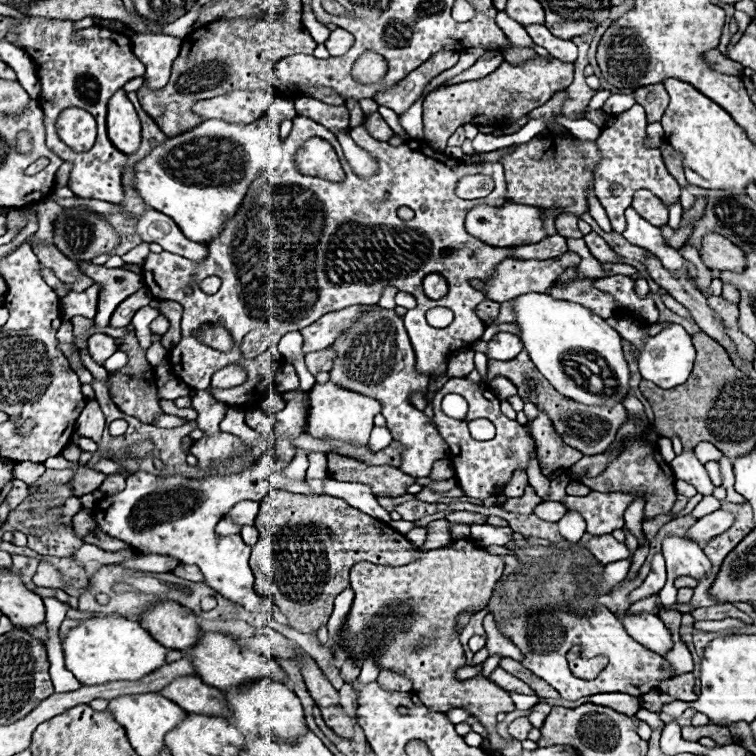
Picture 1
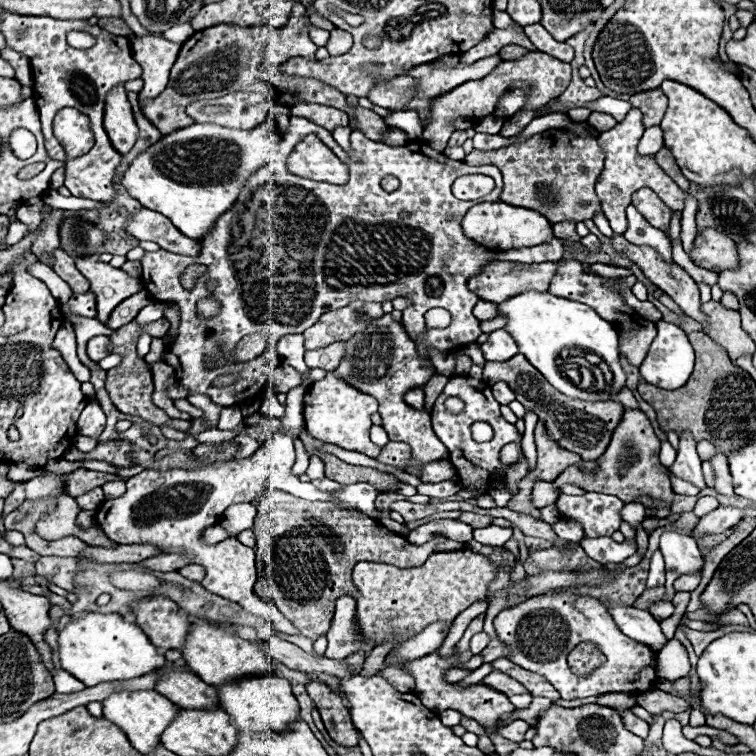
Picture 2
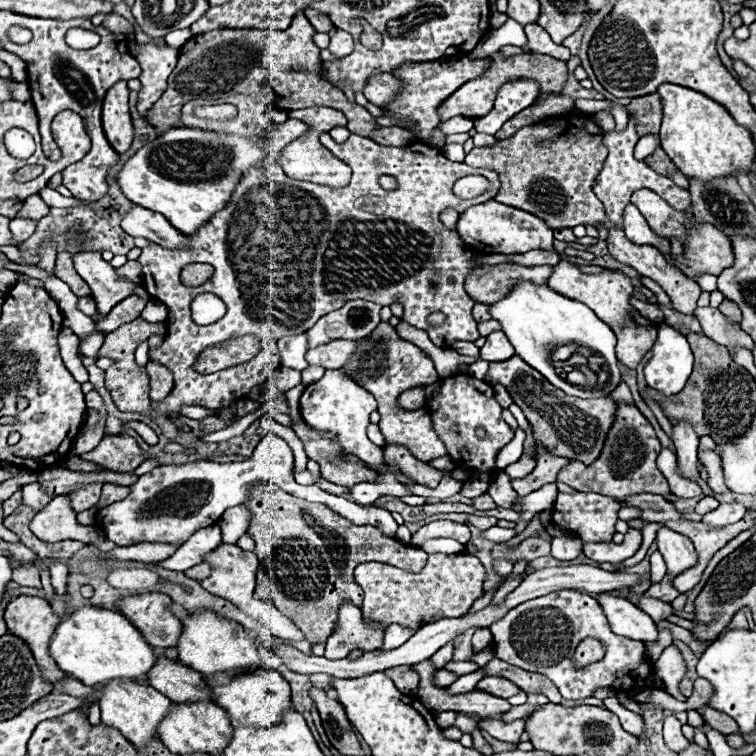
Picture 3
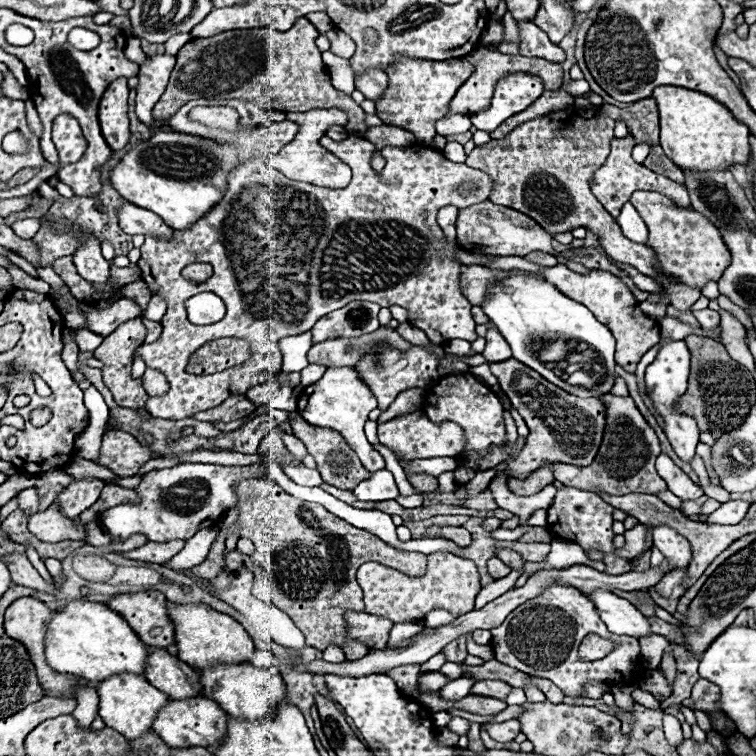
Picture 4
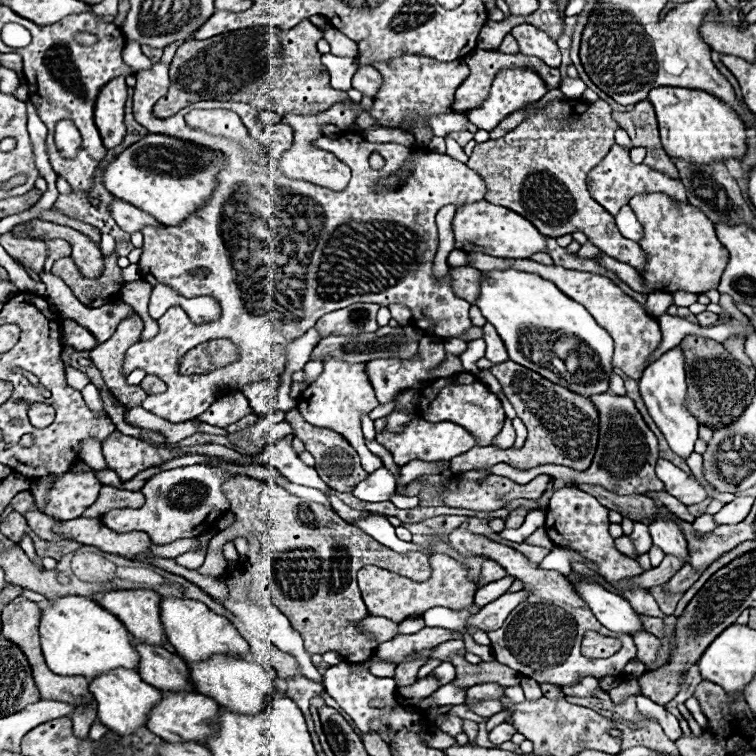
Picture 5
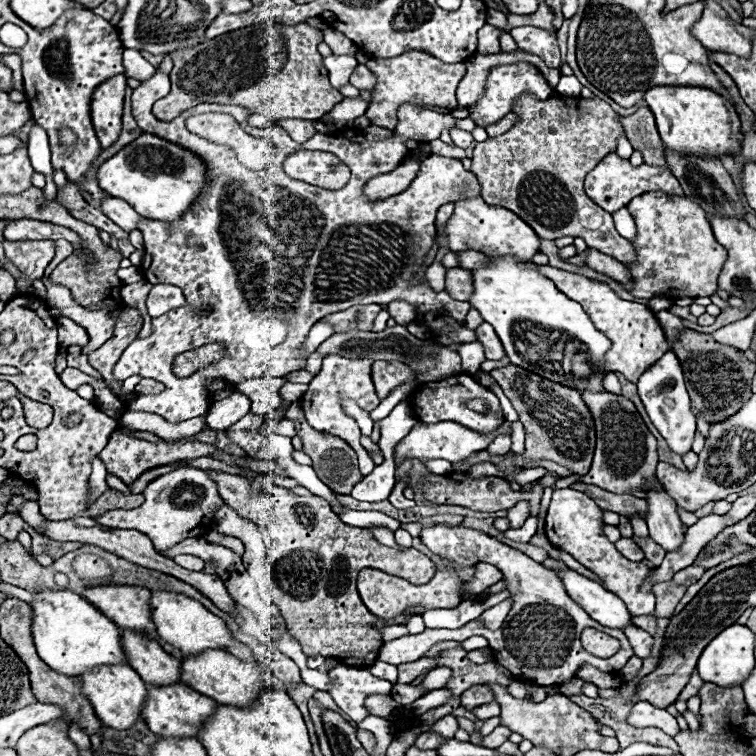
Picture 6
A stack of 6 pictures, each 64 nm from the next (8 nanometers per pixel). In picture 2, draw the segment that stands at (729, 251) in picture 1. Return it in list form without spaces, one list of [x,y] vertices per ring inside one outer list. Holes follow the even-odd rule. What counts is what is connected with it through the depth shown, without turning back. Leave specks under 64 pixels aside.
[[[706,228],[702,234],[696,236],[692,260],[696,266],[712,272],[732,270],[740,266],[736,242],[732,242],[722,232],[716,232],[714,228]]]

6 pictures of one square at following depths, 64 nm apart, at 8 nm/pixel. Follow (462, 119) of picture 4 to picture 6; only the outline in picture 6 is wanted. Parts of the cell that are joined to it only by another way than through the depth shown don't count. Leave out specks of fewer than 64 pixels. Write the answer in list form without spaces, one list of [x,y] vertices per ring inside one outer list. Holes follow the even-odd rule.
[[[156,70],[152,78],[142,80],[140,86],[134,90],[132,114],[144,132],[160,136],[164,140],[170,140],[174,144],[180,144],[180,146],[196,152],[198,156],[202,156],[204,162],[208,164],[208,182],[200,194],[200,198],[192,204],[192,208],[180,220],[176,220],[172,224],[158,222],[158,220],[142,220],[138,224],[138,230],[144,234],[142,266],[146,270],[144,272],[146,278],[150,272],[156,276],[158,282],[182,288],[186,300],[192,306],[206,306],[210,312],[196,314],[190,306],[174,308],[174,310],[152,320],[154,332],[148,338],[136,338],[124,350],[122,358],[118,360],[118,364],[114,368],[116,380],[126,380],[132,374],[140,374],[142,378],[154,378],[154,380],[160,380],[162,384],[166,384],[166,390],[162,394],[138,396],[138,400],[128,404],[126,410],[154,412],[154,414],[160,414],[162,418],[166,418],[170,424],[178,424],[178,422],[202,416],[210,408],[208,390],[206,390],[208,380],[216,378],[216,380],[224,380],[228,384],[238,384],[238,382],[250,380],[250,378],[282,378],[282,376],[290,374],[292,370],[302,370],[306,366],[306,362],[296,358],[296,348],[300,348],[300,342],[306,340],[306,334],[312,328],[312,324],[316,324],[318,320],[322,320],[328,314],[346,310],[356,304],[386,306],[392,300],[402,298],[404,302],[416,306],[416,322],[418,324],[446,322],[446,324],[422,324],[432,332],[440,332],[442,328],[462,328],[466,324],[466,314],[470,310],[470,304],[452,300],[446,290],[434,292],[426,280],[424,260],[436,240],[434,216],[436,216],[438,208],[448,202],[478,198],[480,184],[478,184],[476,176],[472,172],[468,172],[460,160],[430,154],[428,158],[424,158],[420,162],[420,170],[418,170],[416,178],[410,182],[410,186],[404,192],[388,196],[384,200],[374,200],[374,202],[370,202],[364,196],[364,186],[368,180],[372,180],[378,174],[388,174],[398,164],[402,164],[402,160],[408,154],[408,150],[404,146],[404,142],[408,138],[426,140],[426,142],[438,138],[444,128],[450,130],[456,126],[456,118],[452,114],[438,114],[432,110],[420,110],[418,106],[412,106],[412,104],[402,104],[400,112],[398,112],[398,126],[394,130],[394,138],[390,138],[390,140],[368,142],[362,138],[362,142],[358,142],[358,134],[352,128],[352,130],[338,132],[338,134],[320,134],[318,132],[304,146],[300,146],[288,136],[288,132],[284,132],[284,128],[280,128],[278,125],[263,129],[252,128],[248,124],[250,112],[244,110],[242,106],[230,106],[230,104],[222,106],[222,104],[204,102],[192,110],[182,112],[172,122],[162,122],[152,114],[150,108],[157,100],[167,96],[170,88],[169,76],[164,74],[162,70]],[[198,112],[208,112],[208,114],[198,114]],[[222,112],[230,112],[232,116],[236,116],[236,120],[240,124],[230,114],[222,114]],[[184,122],[186,122],[186,126],[184,126]],[[222,144],[230,146],[238,154],[238,160],[244,165],[242,166],[236,160],[236,156],[230,148],[224,148]],[[314,144],[316,144],[316,150],[332,152],[340,160],[344,160],[344,164],[348,164],[352,168],[352,178],[342,190],[320,190],[316,186],[292,180],[284,174],[282,167],[284,158],[298,148],[314,148]],[[272,148],[274,148],[274,152],[272,152]],[[276,160],[278,160],[278,164],[276,164]],[[250,168],[256,168],[256,170]],[[318,266],[320,266],[320,270],[318,270]],[[412,278],[418,278],[416,286],[412,286]],[[260,316],[276,316],[280,320],[286,320],[288,334],[282,344],[272,346],[270,350],[258,348],[258,346],[254,348],[254,318],[260,318]],[[208,342],[226,344],[226,350],[228,350],[226,360],[216,362],[214,366],[206,366],[206,368],[198,370],[194,376],[176,378],[172,374],[174,358],[180,352],[188,352],[188,350],[204,346]]]

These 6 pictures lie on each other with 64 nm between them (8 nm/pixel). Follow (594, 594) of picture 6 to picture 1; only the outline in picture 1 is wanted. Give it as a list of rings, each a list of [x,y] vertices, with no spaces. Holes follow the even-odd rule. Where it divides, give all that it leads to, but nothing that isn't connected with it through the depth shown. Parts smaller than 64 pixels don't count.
[[[622,612],[618,614],[620,622],[624,624],[626,632],[640,644],[644,644],[648,650],[664,656],[672,650],[674,642],[672,642],[672,634],[670,630],[664,626],[664,622],[654,616],[654,614],[628,614]]]

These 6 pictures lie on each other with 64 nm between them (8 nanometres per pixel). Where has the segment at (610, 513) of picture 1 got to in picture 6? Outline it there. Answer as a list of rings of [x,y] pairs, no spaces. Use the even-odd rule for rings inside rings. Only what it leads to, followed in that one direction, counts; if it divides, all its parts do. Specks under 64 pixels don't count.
[[[572,488],[554,490],[552,502],[550,502],[550,508],[546,514],[546,536],[558,550],[572,554],[580,564],[584,564],[598,578],[602,578],[606,588],[626,602],[632,616],[652,614],[654,612],[654,594],[652,594],[652,586],[646,582],[646,576],[652,570],[642,562],[626,560],[614,548],[614,544],[604,536],[602,514],[604,514],[604,510],[600,506],[596,506],[596,502],[592,498],[588,498],[584,492],[578,492]]]

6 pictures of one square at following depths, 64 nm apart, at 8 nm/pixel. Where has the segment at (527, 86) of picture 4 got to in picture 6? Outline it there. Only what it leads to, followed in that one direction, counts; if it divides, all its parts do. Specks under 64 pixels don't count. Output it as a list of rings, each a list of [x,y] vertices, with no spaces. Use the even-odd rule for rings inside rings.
[[[520,62],[520,64],[512,64],[512,66],[496,66],[492,70],[492,78],[488,78],[488,84],[486,84],[486,92],[484,96],[472,104],[468,108],[470,112],[470,118],[476,122],[476,126],[490,126],[490,124],[496,124],[496,120],[502,120],[508,112],[512,112],[512,104],[524,94],[532,94],[536,96],[538,100],[546,100],[554,90],[548,86],[548,82],[544,80],[544,76],[536,70],[536,66],[528,64],[528,62]]]

